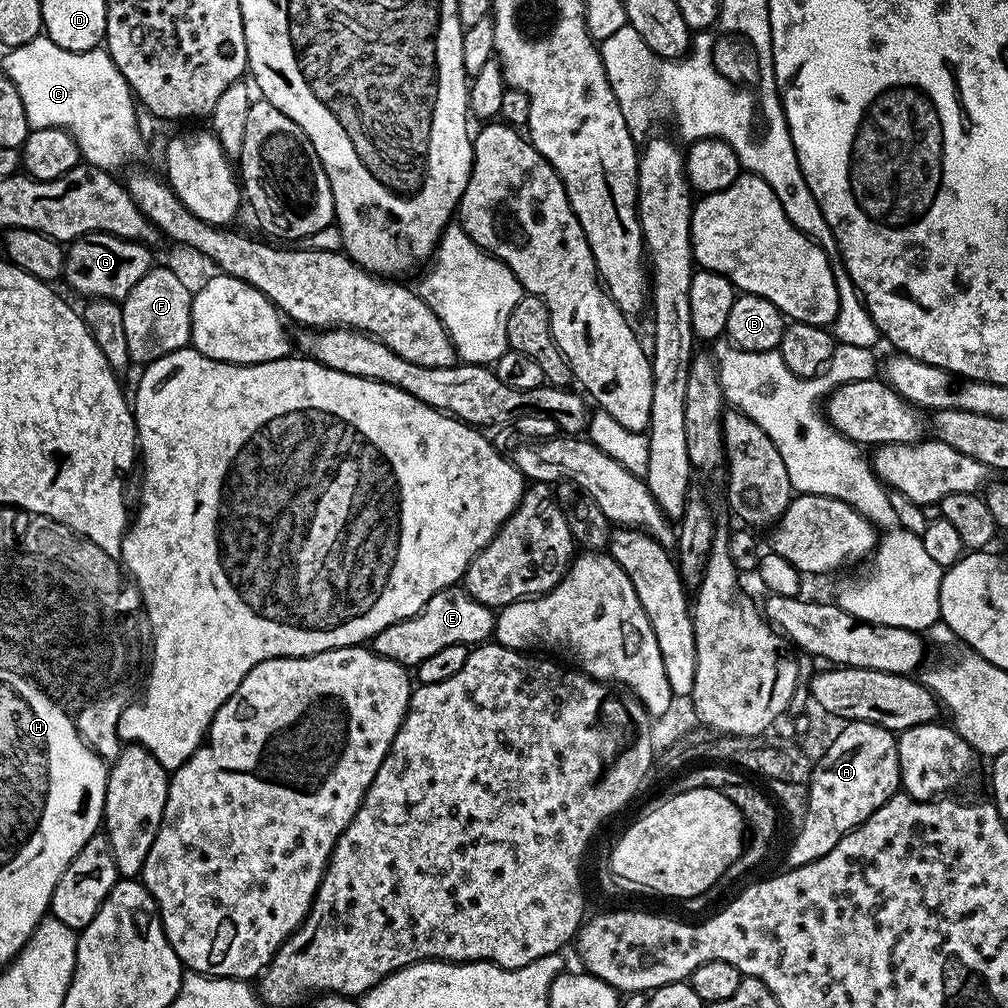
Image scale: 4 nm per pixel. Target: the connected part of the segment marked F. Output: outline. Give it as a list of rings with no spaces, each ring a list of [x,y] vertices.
[[[153,266],[148,273],[130,290],[130,294],[122,301],[122,319],[126,325],[126,343],[130,346],[130,358],[137,365],[151,364],[152,361],[162,358],[166,354],[176,352],[180,348],[189,347],[192,339],[192,297],[193,289],[184,285],[184,280],[176,272],[168,268]]]

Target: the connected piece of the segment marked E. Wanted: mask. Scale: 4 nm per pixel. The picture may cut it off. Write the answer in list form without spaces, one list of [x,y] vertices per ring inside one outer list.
[[[453,586],[435,592],[430,602],[426,602],[426,606],[422,606],[418,614],[405,620],[396,620],[390,626],[386,626],[386,630],[372,637],[370,647],[377,656],[390,658],[405,666],[415,666],[430,658],[430,654],[438,654],[442,646],[479,646],[493,635],[495,626],[496,616],[493,609],[482,606],[482,602],[470,598],[470,594],[464,591],[463,587]]]

